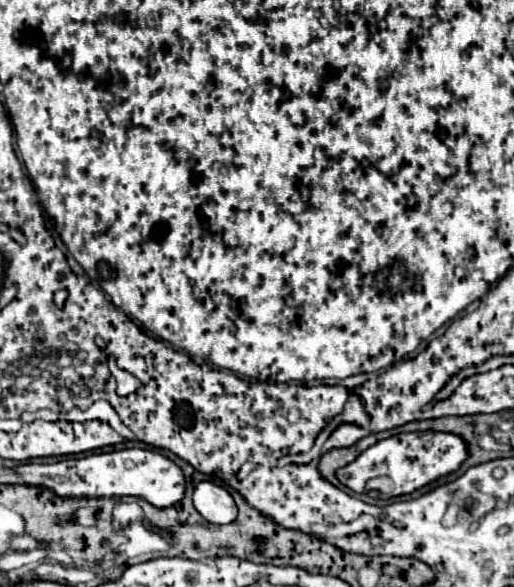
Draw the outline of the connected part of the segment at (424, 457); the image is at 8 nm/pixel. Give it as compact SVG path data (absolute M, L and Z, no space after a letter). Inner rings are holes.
M431 430L429 432L401 432L391 438L379 440L375 446L367 448L363 454L359 454L359 458L355 458L355 462L343 466L337 472L339 474L337 478L341 484L349 486L353 492L369 494L371 498L377 498L379 496L377 490L367 490L365 486L367 480L375 476L389 476L395 482L391 496L405 496L427 486L429 482L441 476L455 472L465 462L467 456L469 456L467 444L457 434L443 434L443 432L431 432Z

